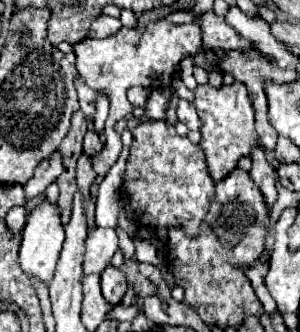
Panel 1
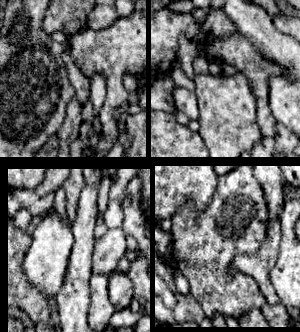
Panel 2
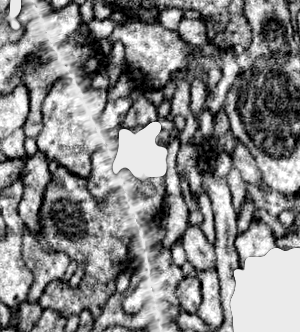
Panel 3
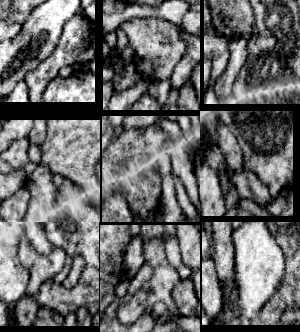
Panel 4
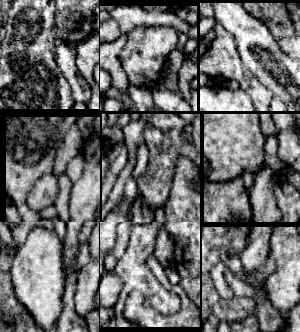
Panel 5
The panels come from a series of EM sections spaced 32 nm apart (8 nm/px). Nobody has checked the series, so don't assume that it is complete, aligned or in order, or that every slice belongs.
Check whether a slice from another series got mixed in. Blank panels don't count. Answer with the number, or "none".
none

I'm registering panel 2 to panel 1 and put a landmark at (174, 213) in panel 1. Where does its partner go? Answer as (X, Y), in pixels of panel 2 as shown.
(178, 207)

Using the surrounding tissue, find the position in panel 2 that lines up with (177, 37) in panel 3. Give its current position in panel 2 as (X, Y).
(118, 23)

